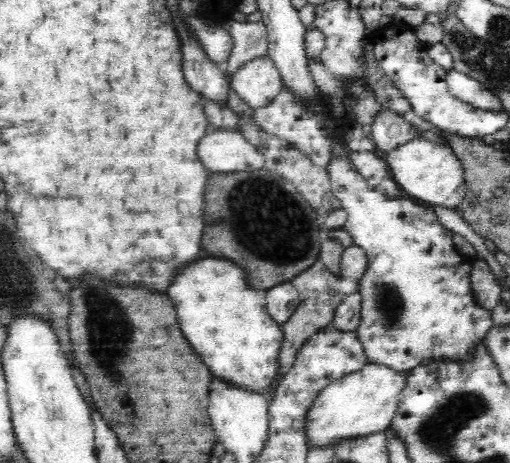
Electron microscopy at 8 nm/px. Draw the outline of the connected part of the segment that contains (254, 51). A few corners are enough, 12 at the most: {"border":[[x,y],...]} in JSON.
{"border":[[232,19],[232,49],[222,67],[230,79],[243,63],[266,56],[262,21]]}

